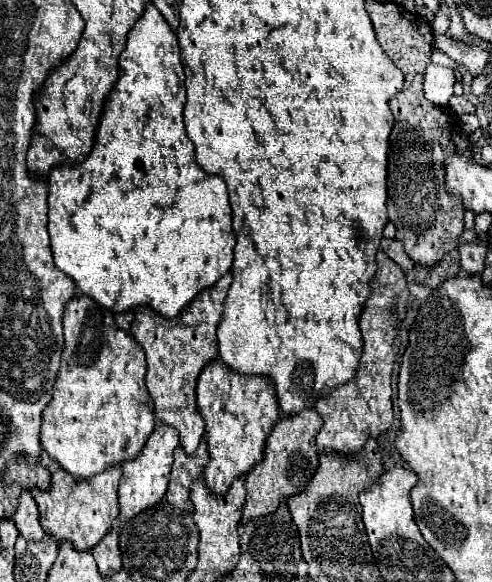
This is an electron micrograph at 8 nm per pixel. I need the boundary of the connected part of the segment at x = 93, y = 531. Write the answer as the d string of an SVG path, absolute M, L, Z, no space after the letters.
M41 449L39 461L51 471L51 487L47 491L33 489L33 499L37 501L41 525L47 533L51 533L57 541L71 541L79 551L89 551L105 533L113 527L113 521L119 515L117 487L121 477L121 465L107 467L107 471L89 479L75 479L67 473L57 461L49 459L45 449Z

